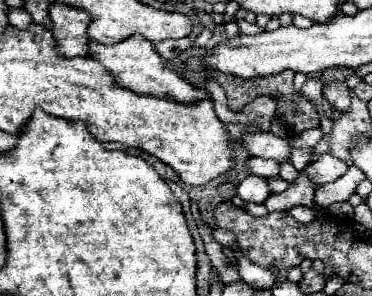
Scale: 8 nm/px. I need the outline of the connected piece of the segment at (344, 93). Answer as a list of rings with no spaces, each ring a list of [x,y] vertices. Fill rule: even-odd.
[[[332,81],[324,87],[324,95],[328,95],[328,101],[334,109],[338,109],[340,113],[350,111],[350,93],[344,81]]]

